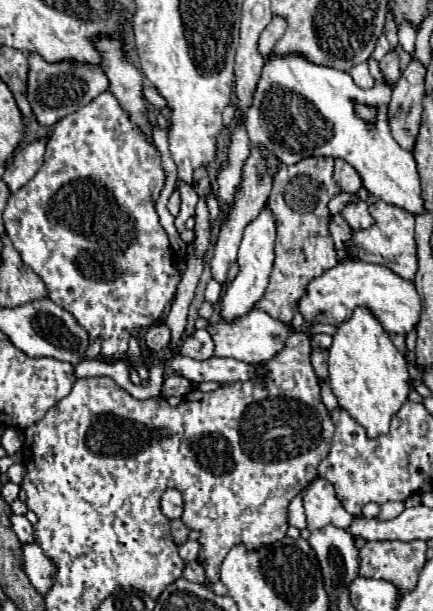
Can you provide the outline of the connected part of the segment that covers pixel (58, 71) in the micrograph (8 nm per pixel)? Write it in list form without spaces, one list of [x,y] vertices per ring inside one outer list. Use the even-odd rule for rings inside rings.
[[[32,52],[28,56],[30,72],[28,72],[28,102],[32,104],[34,116],[42,126],[52,126],[60,118],[80,110],[88,102],[92,102],[98,94],[106,92],[110,82],[104,74],[102,66],[84,64],[76,60],[60,60],[60,62],[46,62],[40,54]]]

